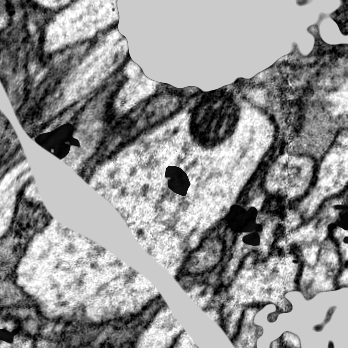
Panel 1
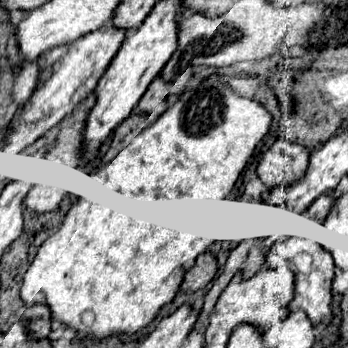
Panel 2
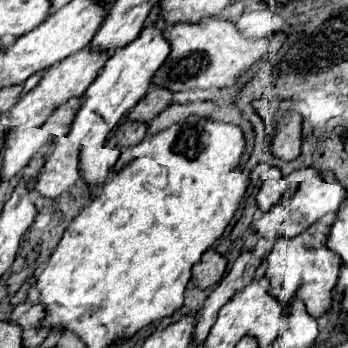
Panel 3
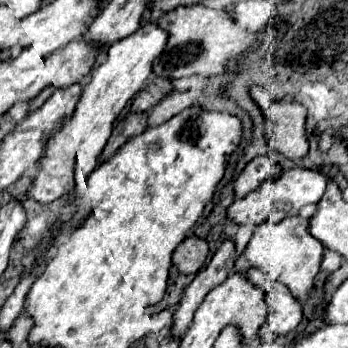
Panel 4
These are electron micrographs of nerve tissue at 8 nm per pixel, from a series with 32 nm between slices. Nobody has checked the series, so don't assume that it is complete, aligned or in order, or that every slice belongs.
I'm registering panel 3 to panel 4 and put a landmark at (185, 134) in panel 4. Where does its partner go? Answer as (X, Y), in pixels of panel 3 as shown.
(182, 147)

